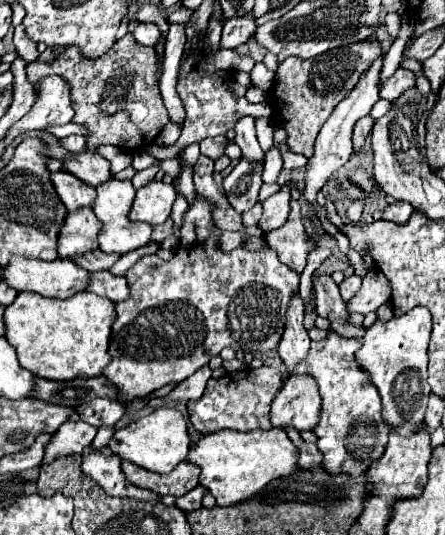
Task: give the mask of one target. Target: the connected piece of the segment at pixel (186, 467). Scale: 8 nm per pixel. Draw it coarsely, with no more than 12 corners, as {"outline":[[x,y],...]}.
{"outline":[[122,461],[126,479],[160,495],[182,497],[198,487],[198,467],[178,463],[170,475],[154,475]]}

